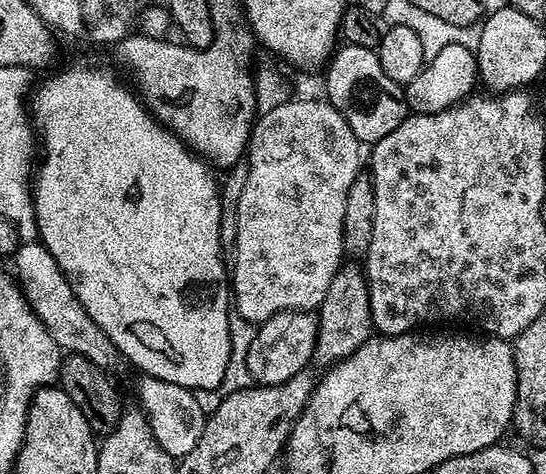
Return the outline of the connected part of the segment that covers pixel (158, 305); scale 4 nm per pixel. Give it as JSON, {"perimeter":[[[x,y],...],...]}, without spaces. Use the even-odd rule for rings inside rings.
{"perimeter":[[[66,67],[51,79],[44,80],[39,87],[37,84],[32,95],[32,122],[40,136],[40,162],[36,167],[33,192],[40,241],[48,253],[56,257],[56,265],[60,265],[62,272],[69,277],[76,297],[80,297],[80,303],[84,309],[88,309],[88,317],[92,317],[100,329],[104,329],[125,362],[127,359],[132,366],[139,367],[137,370],[141,374],[151,375],[160,381],[172,381],[172,385],[189,387],[193,392],[198,389],[217,392],[228,369],[232,326],[232,279],[228,274],[228,263],[220,239],[220,179],[213,175],[215,172],[208,166],[207,160],[194,154],[183,139],[165,127],[147,109],[141,98],[131,91],[106,67]]]}

